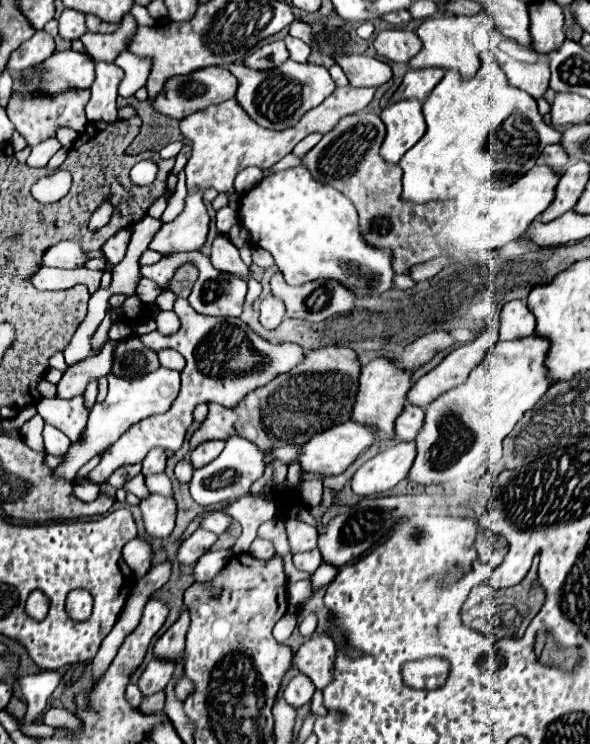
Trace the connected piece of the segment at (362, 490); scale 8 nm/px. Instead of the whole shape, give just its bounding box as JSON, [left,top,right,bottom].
[352,442,416,496]

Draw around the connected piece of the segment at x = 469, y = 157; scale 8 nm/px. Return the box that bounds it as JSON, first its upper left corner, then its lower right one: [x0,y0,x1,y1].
[398,52,562,204]

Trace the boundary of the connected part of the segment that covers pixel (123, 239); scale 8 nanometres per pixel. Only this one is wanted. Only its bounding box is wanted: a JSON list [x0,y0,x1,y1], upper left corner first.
[102,228,132,266]

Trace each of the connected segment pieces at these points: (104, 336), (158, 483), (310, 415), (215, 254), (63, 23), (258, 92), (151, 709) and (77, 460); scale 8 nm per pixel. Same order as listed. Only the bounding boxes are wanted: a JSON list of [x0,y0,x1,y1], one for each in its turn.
[[91,304,113,354],[146,474,174,498],[190,346,360,452],[212,234,248,278],[58,10,86,40],[226,60,336,130],[139,690,166,714],[52,368,180,482]]

